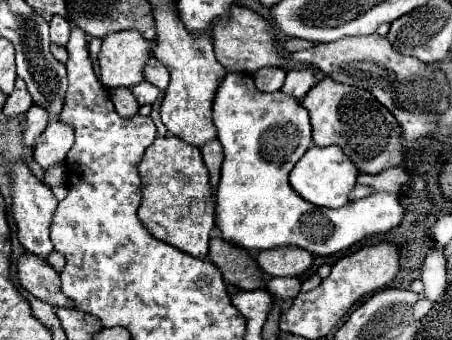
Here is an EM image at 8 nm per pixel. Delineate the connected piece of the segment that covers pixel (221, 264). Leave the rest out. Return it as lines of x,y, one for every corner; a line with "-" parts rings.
212,237
208,259
220,269
226,283
244,291
264,287
262,271
258,263
248,255
248,251
234,247
220,237

